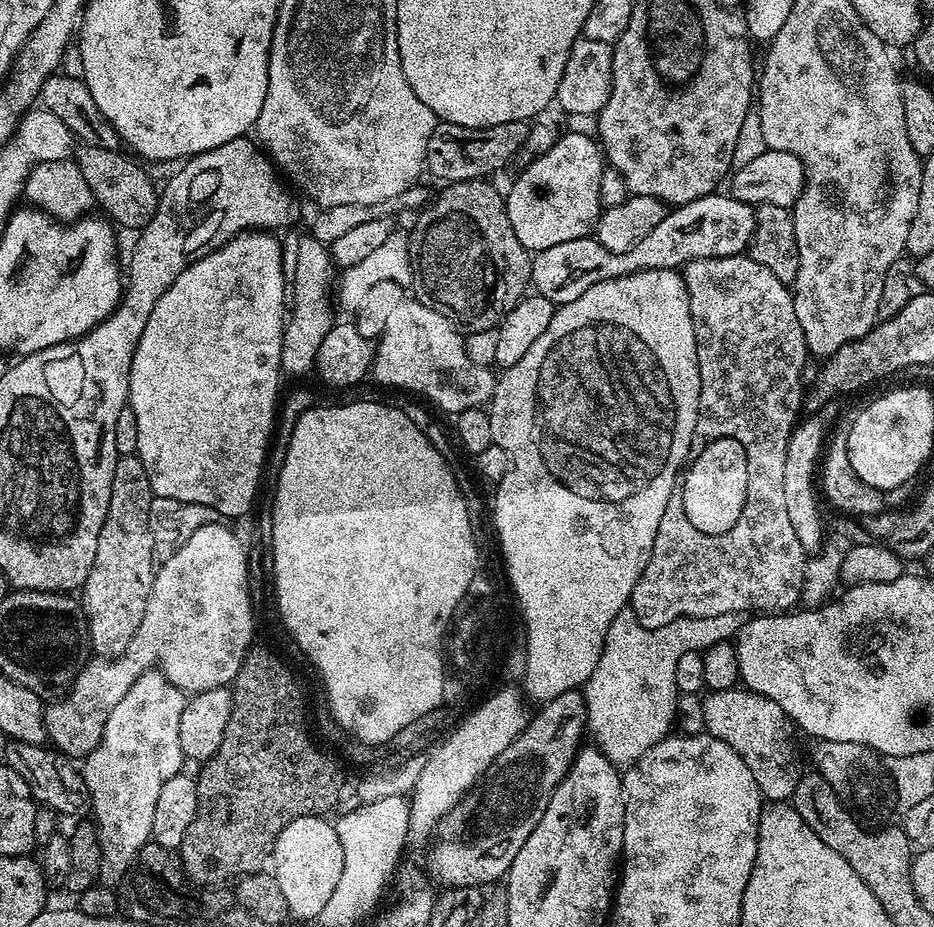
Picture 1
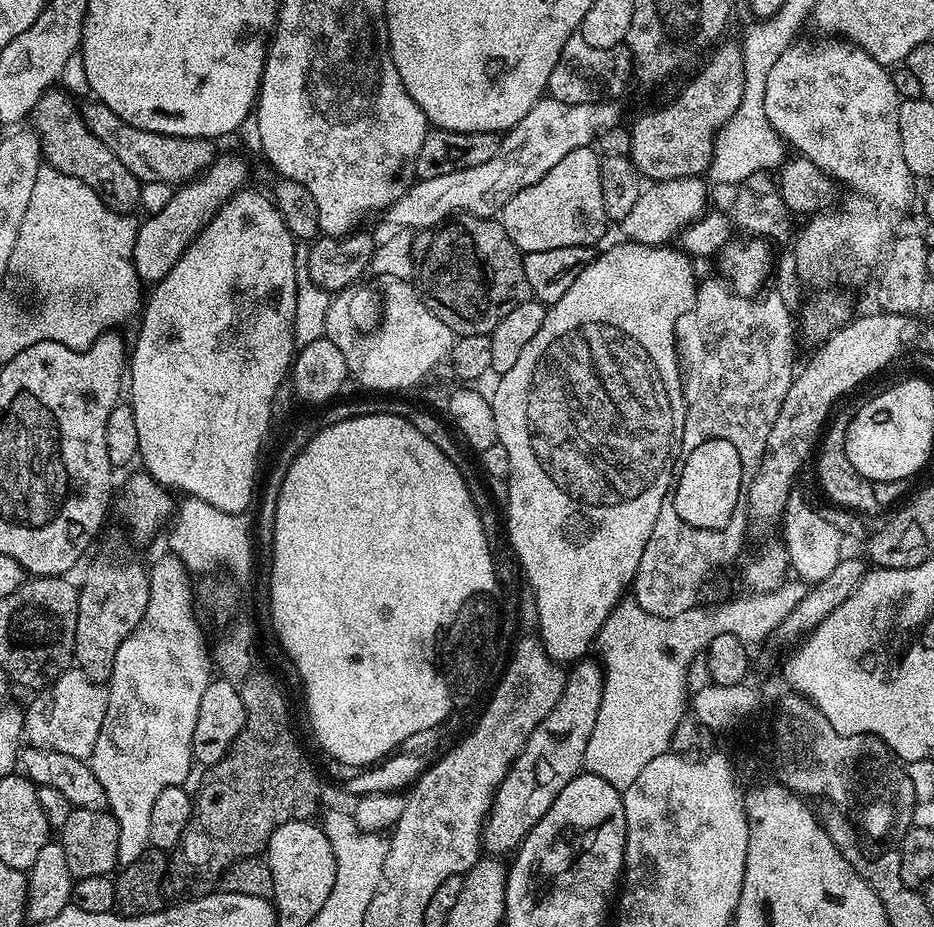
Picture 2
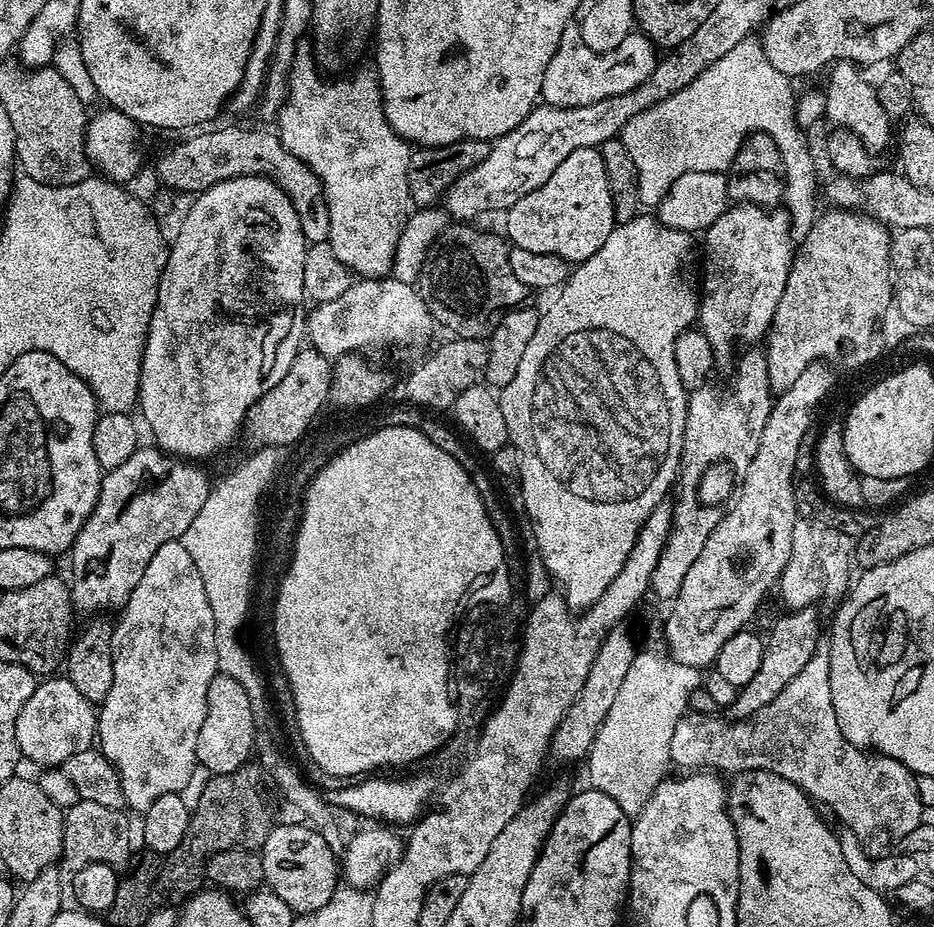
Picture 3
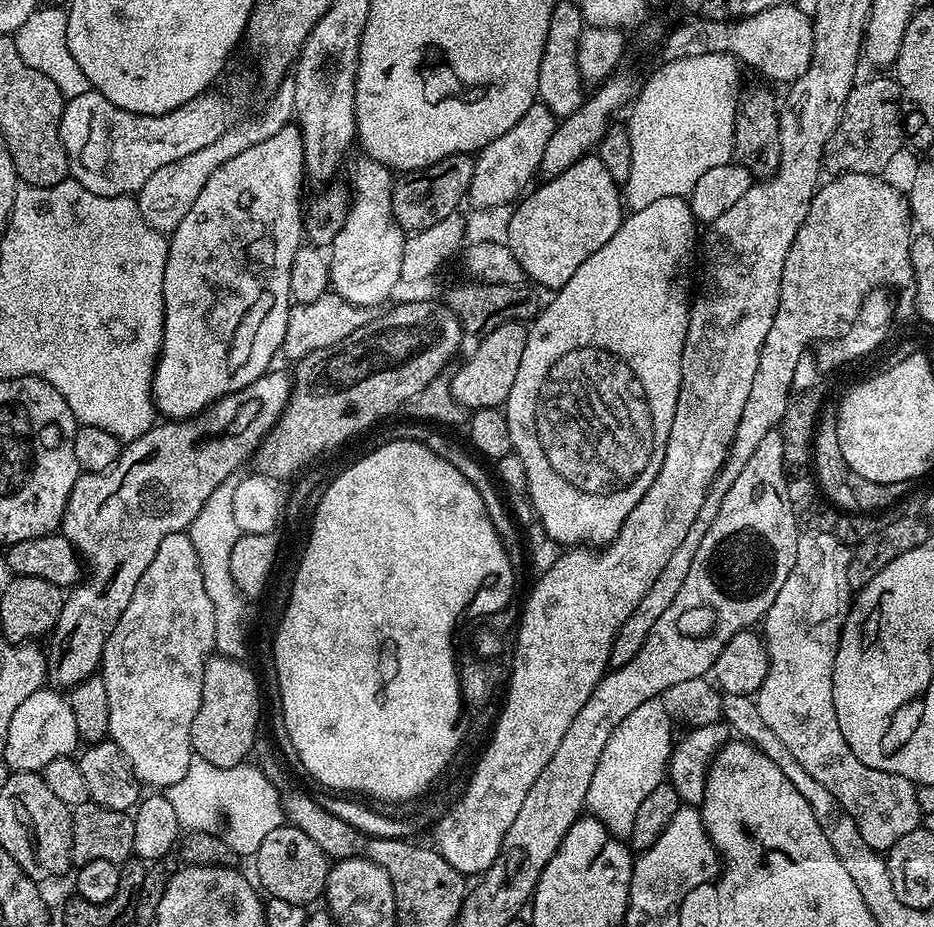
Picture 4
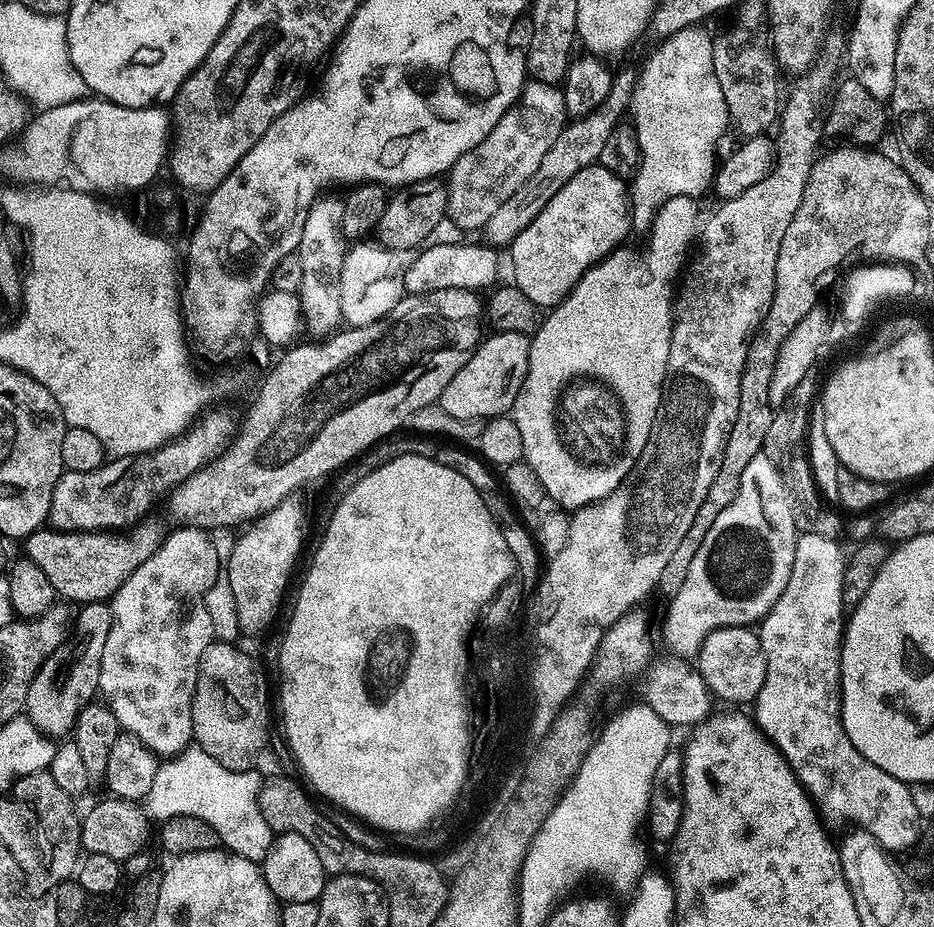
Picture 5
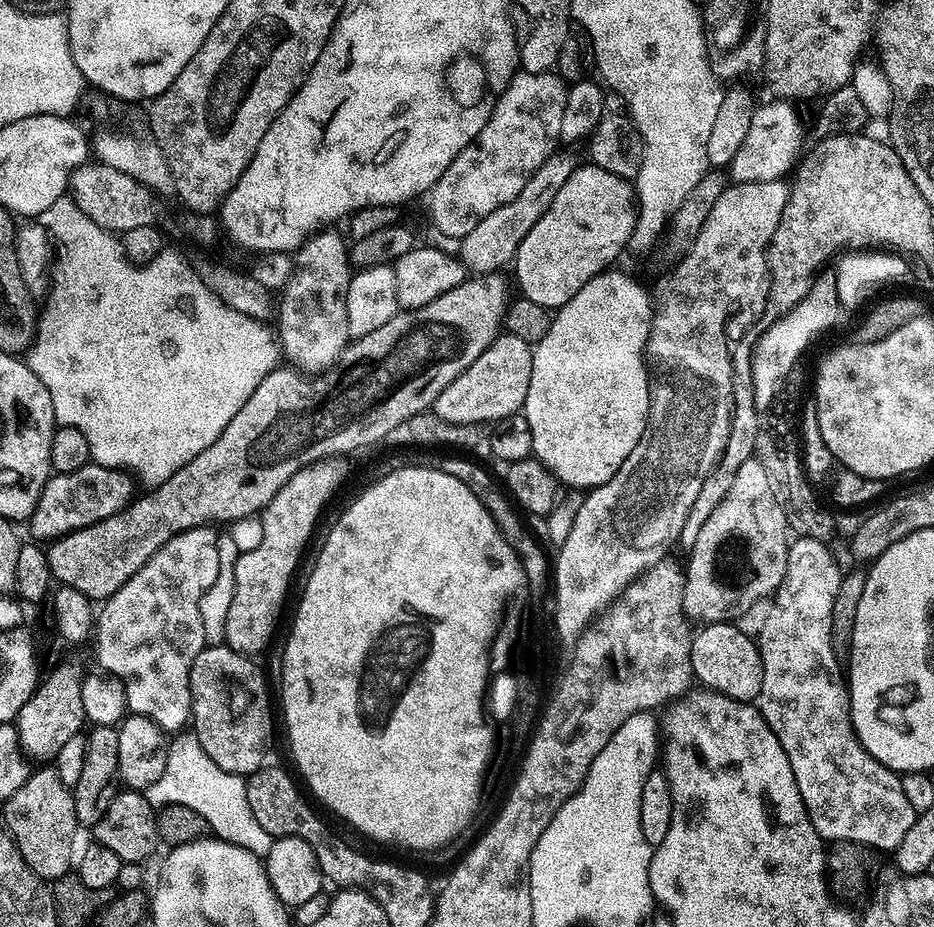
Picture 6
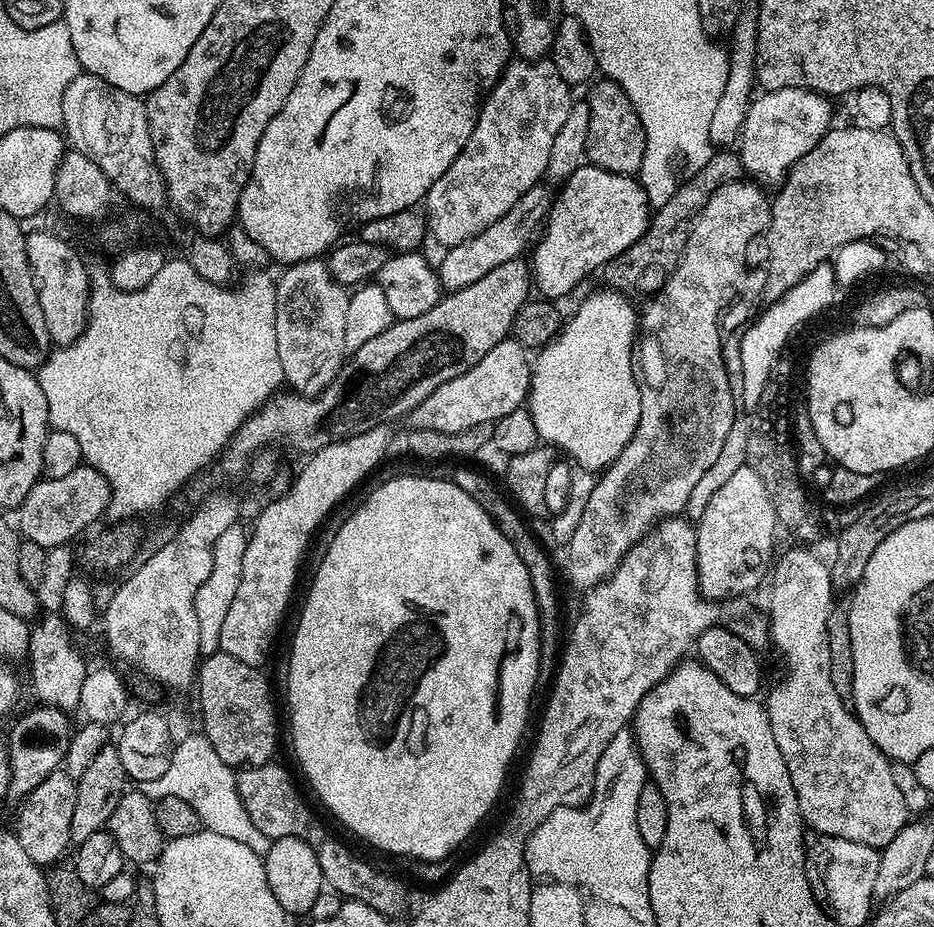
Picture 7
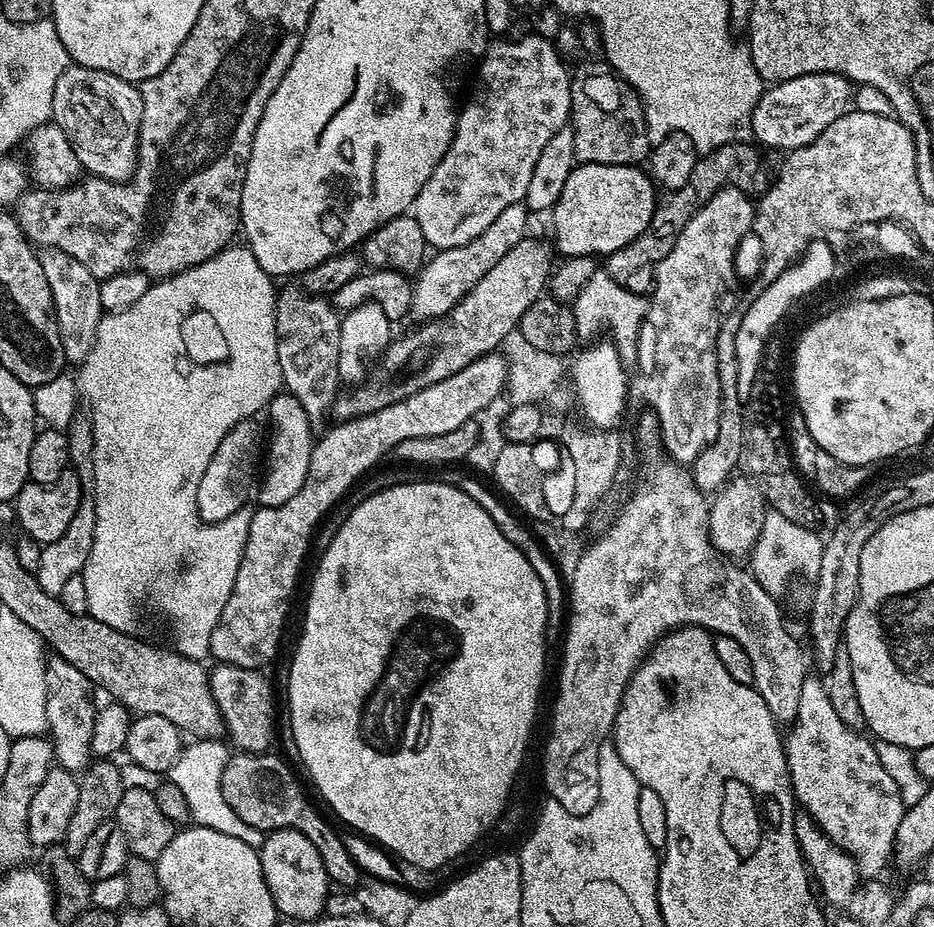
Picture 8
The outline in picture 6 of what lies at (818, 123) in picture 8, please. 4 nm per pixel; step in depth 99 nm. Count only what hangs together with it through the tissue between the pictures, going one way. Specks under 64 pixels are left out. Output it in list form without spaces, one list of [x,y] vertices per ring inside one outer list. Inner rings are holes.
[[[762,103],[755,109],[750,130],[746,133],[738,152],[730,165],[731,179],[738,184],[750,182],[770,182],[787,177],[793,171],[798,157],[801,155],[800,143],[804,140],[804,132],[800,129],[800,120],[791,103]],[[797,155],[797,156],[796,156]],[[788,172],[788,173],[787,173]]]

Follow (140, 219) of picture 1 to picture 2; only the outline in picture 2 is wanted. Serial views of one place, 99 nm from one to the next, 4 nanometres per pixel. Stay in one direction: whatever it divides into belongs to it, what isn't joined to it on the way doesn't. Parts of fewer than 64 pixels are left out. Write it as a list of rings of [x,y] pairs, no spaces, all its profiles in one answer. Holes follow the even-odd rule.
[[[53,86],[45,92],[38,106],[30,117],[31,127],[40,138],[43,159],[47,167],[58,170],[70,178],[78,178],[90,186],[104,200],[108,207],[125,214],[135,213],[140,204],[142,185],[130,170],[114,156],[113,151],[96,138],[87,128],[81,109],[75,104],[60,86]]]

